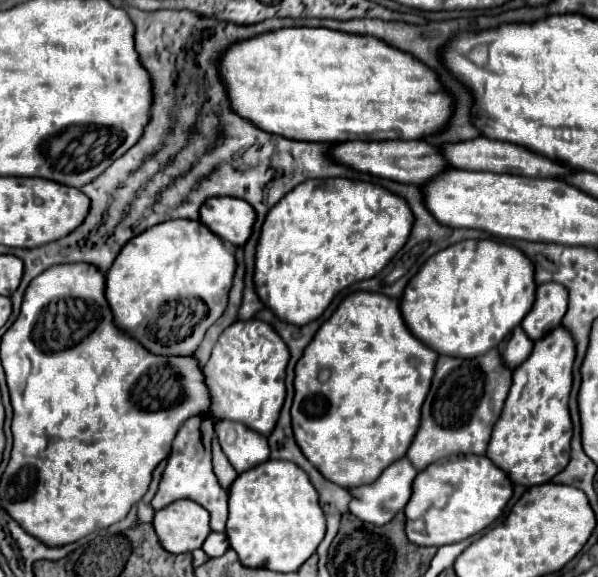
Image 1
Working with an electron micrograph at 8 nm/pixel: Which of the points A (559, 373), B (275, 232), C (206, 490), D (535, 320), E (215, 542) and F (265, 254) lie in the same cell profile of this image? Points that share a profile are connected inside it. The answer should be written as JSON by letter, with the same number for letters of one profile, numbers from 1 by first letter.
{"A":1,"B":2,"C":3,"D":4,"E":5,"F":2}

